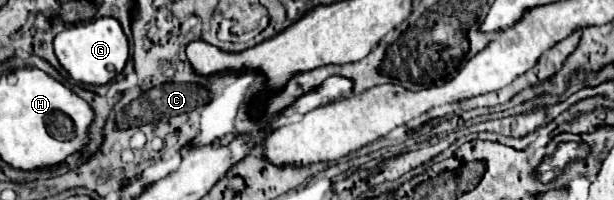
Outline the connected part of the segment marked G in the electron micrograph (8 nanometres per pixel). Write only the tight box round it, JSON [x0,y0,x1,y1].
[55,18,129,84]

